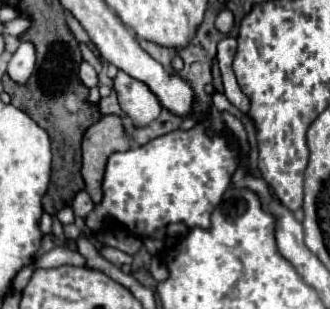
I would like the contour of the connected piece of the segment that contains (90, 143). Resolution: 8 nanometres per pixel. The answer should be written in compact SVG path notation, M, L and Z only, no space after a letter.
M104 116L86 130L82 138L82 176L86 192L94 202L102 200L102 180L108 156L112 152L130 150L130 146L130 136L120 116Z

